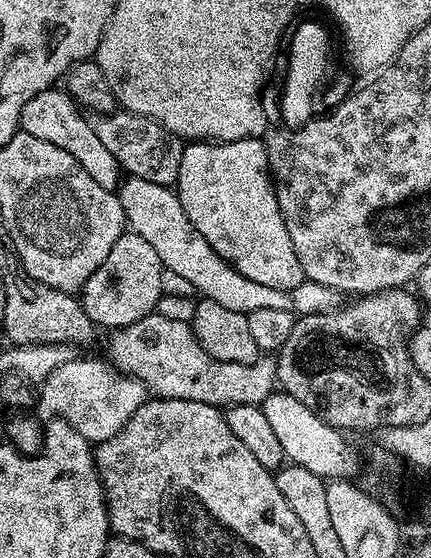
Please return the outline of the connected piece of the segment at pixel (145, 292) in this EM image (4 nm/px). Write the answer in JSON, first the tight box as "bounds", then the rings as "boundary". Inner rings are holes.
{"bounds":[81,231,165,330],"boundary":[[[125,231],[115,240],[111,246],[111,253],[103,260],[102,266],[91,274],[81,291],[81,301],[85,313],[94,325],[98,327],[105,326],[108,330],[125,328],[127,325],[133,325],[140,318],[152,315],[156,311],[158,301],[164,293],[165,271],[159,254],[156,253],[152,245],[134,232]]]}

